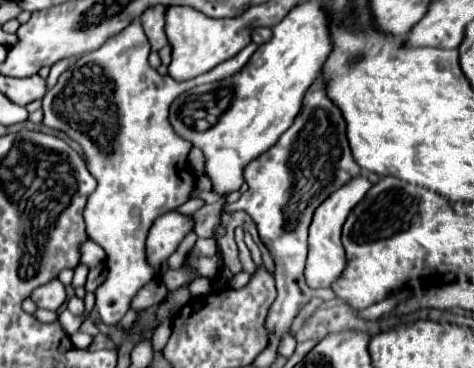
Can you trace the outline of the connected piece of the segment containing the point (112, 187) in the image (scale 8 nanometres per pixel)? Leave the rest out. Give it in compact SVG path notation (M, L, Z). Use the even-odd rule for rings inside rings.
M132 21L118 35L110 37L100 49L78 57L44 95L42 123L50 129L64 131L72 141L80 143L88 157L88 169L98 181L96 191L88 197L84 219L90 239L96 241L108 255L108 279L96 289L96 311L106 325L118 323L130 309L130 301L138 289L156 277L154 269L146 263L144 253L148 229L158 215L182 205L196 183L196 177L192 169L188 171L186 163L192 145L178 137L168 123L170 103L194 85L220 81L238 73L254 49L258 49L258 45L250 43L246 49L228 61L222 61L212 71L178 83L170 75L163 76L148 65L150 43L140 21ZM100 71L104 87L110 89L110 103L116 109L98 109Z

